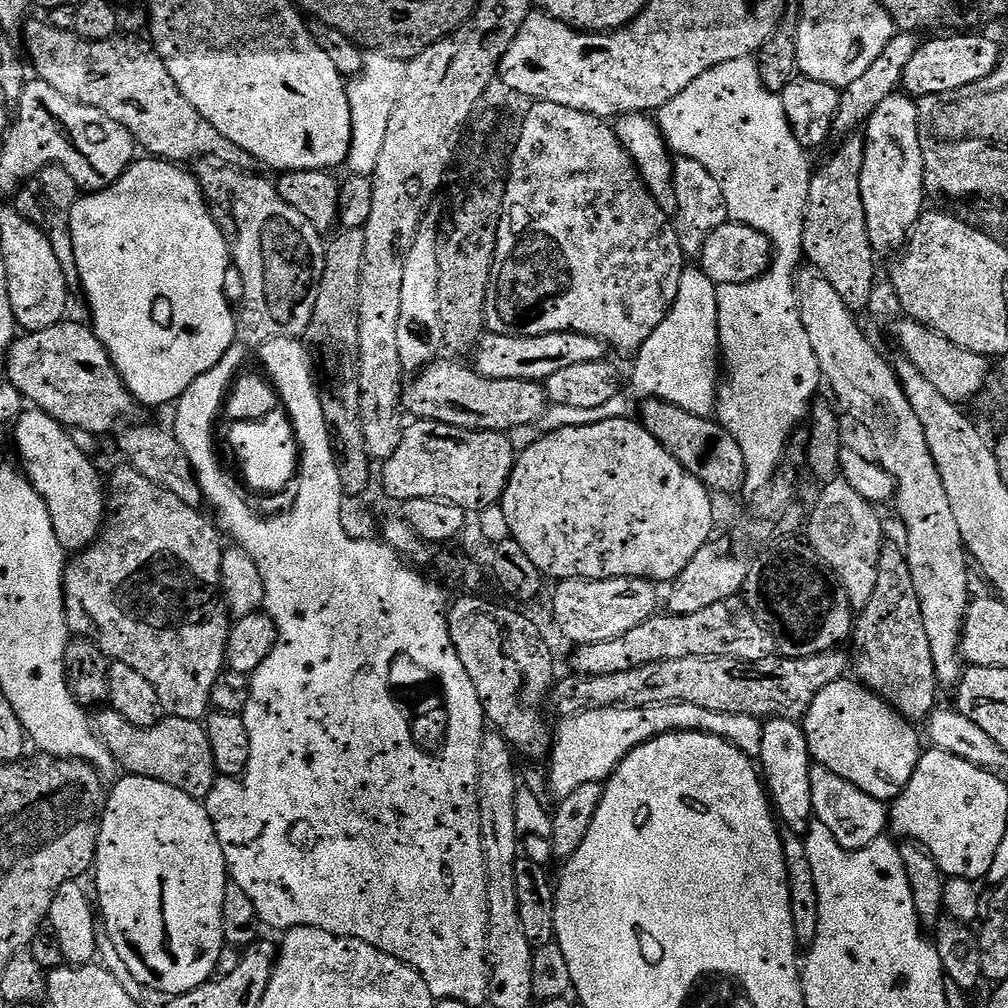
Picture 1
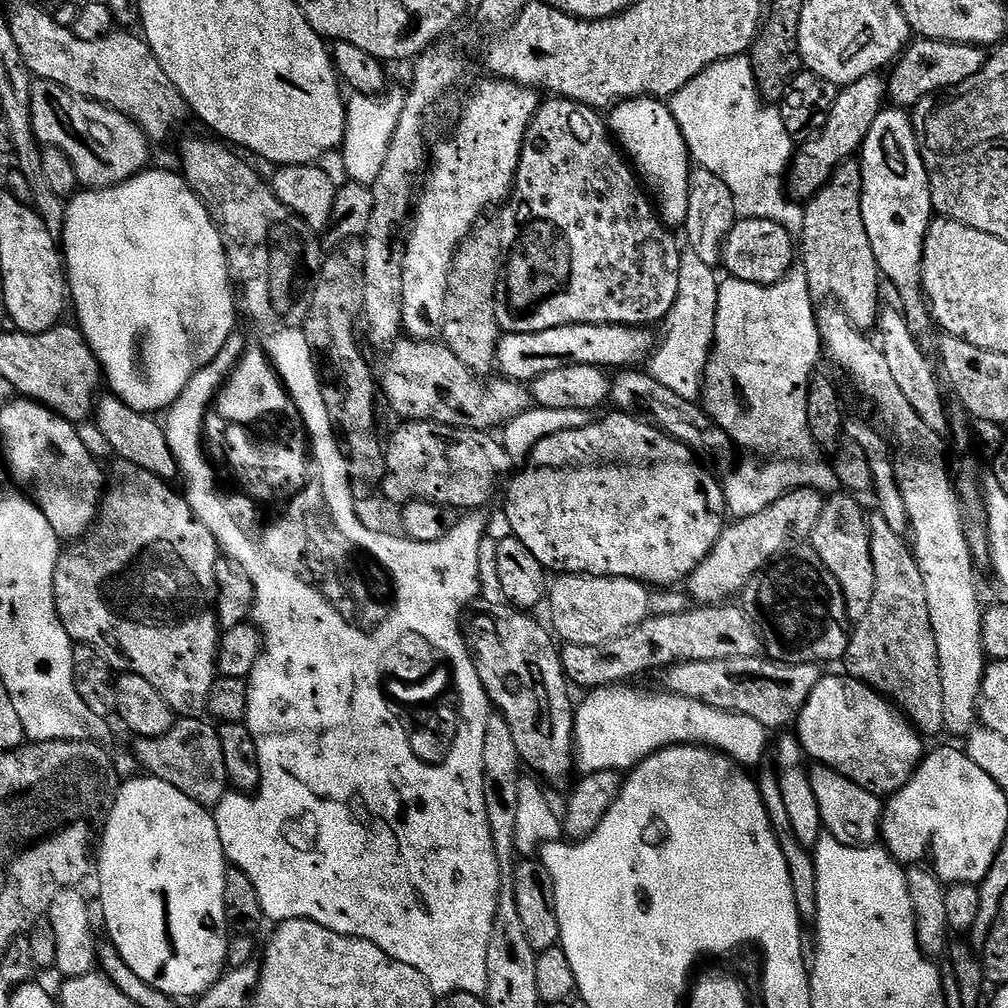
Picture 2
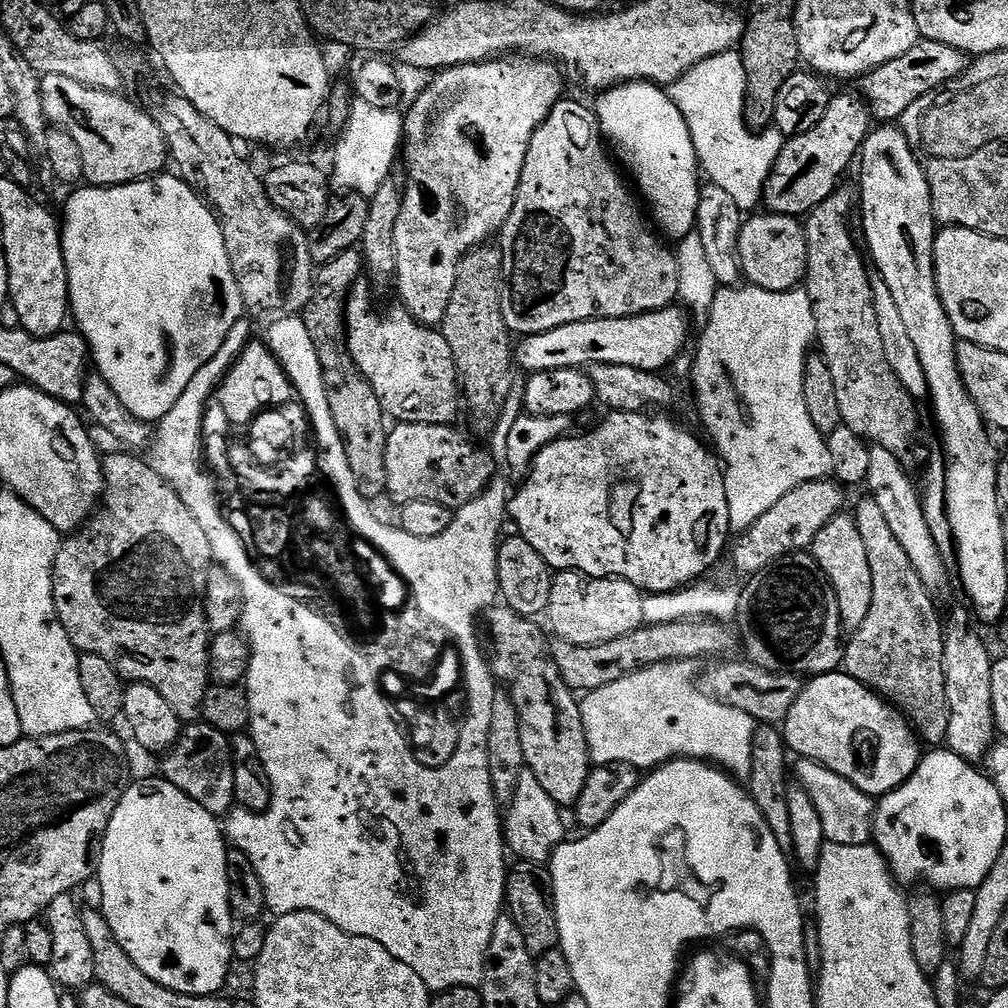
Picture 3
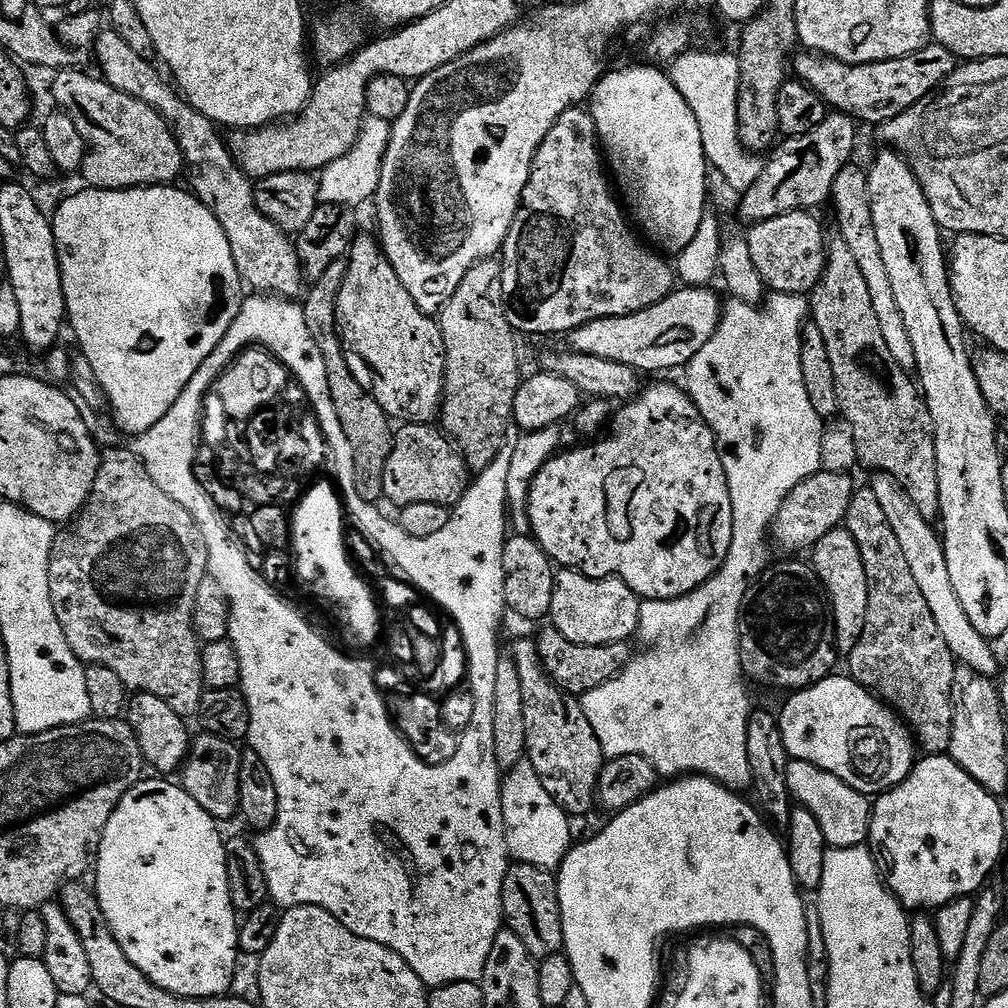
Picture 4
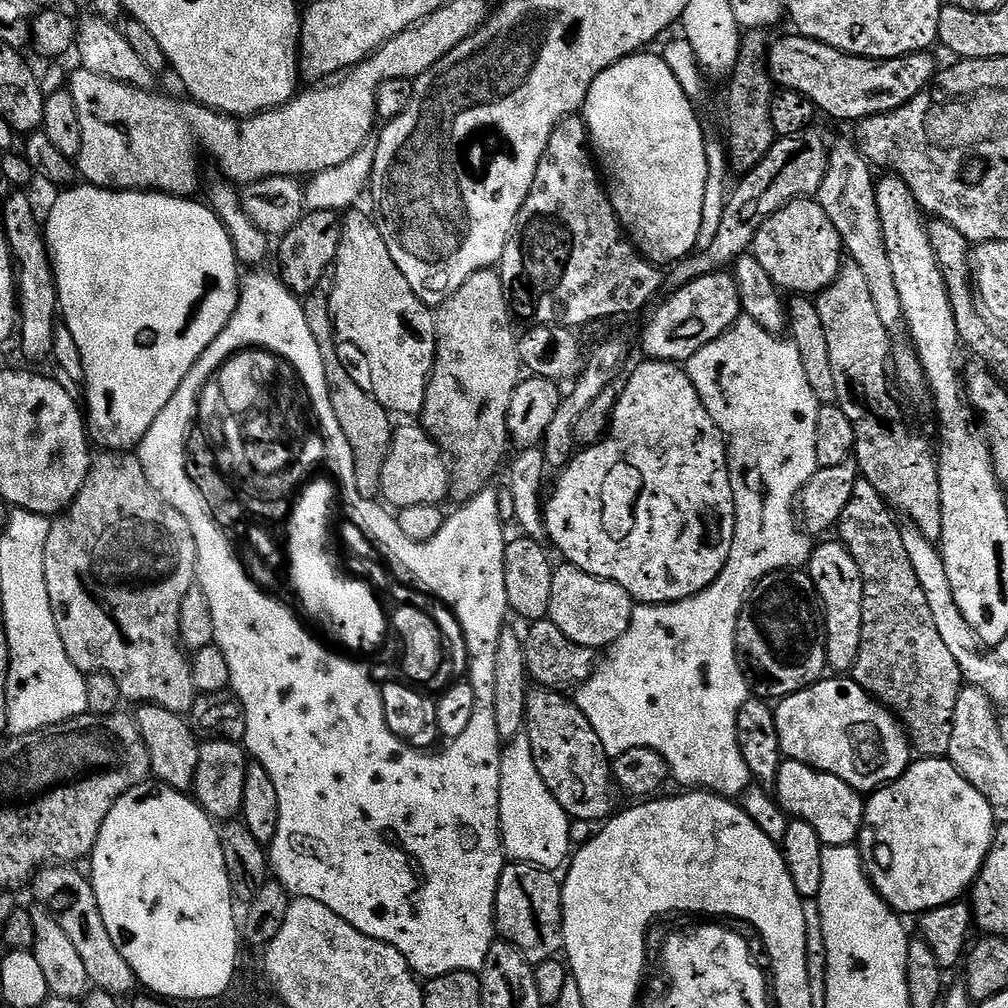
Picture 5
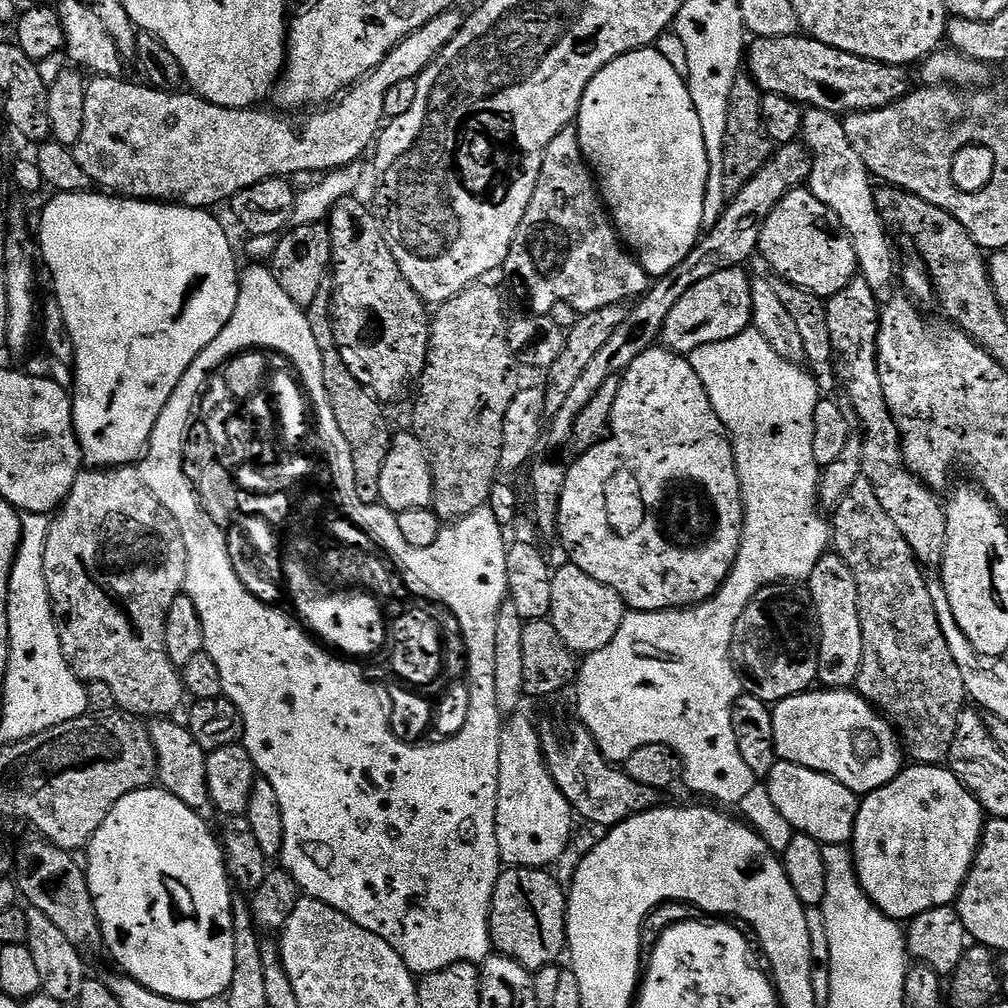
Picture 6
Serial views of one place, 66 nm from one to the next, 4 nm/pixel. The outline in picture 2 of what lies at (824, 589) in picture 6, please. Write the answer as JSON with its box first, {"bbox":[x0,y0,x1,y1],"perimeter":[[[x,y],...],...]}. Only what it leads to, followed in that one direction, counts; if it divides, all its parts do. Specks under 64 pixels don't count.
{"bbox":[810,494,874,622],"perimeter":[[[852,494],[827,497],[822,518],[814,526],[810,537],[812,549],[826,562],[826,570],[838,578],[842,586],[842,598],[846,598],[846,610],[849,621],[855,622],[866,618],[870,602],[874,602],[874,558],[870,558],[870,534],[868,533],[868,516]]]}

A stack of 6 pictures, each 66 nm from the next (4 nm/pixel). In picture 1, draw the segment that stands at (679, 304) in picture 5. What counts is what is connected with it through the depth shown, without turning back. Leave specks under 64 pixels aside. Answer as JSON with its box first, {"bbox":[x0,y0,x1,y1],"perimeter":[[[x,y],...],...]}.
{"bbox":[474,332,605,380],"perimeter":[[[488,332],[475,345],[474,367],[478,374],[491,380],[548,380],[550,374],[558,374],[566,366],[579,366],[582,362],[605,359],[605,341],[578,334],[577,332],[555,332],[541,336],[500,336]]]}

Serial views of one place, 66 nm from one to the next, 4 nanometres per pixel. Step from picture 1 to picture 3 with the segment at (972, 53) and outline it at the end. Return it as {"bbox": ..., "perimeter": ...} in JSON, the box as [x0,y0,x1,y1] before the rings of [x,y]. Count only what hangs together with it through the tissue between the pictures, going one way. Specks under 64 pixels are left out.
{"bbox":[858,40,969,122],"perimeter":[[[921,40],[906,54],[902,54],[902,58],[894,58],[882,66],[878,66],[874,71],[864,73],[859,81],[861,84],[858,92],[864,103],[868,105],[869,113],[877,121],[896,122],[899,121],[902,114],[906,114],[906,110],[910,110],[910,106],[914,106],[914,102],[918,102],[918,98],[931,92],[938,92],[941,88],[951,84],[954,78],[958,78],[968,69],[969,63],[969,57],[965,56],[963,52],[954,50],[954,46],[942,46],[942,42]]]}

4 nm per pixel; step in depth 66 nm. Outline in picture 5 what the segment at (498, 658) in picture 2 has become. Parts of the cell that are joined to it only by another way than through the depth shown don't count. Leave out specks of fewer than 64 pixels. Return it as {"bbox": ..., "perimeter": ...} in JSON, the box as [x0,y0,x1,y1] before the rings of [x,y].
{"bbox":[524,686,618,822],"perimeter":[[[539,686],[529,691],[524,722],[530,750],[534,754],[534,766],[538,766],[542,782],[546,782],[546,790],[554,794],[558,806],[562,806],[573,821],[604,822],[617,811],[618,789],[612,779],[610,757],[602,746],[602,738],[588,727],[583,707],[568,699],[572,698],[565,693]]]}

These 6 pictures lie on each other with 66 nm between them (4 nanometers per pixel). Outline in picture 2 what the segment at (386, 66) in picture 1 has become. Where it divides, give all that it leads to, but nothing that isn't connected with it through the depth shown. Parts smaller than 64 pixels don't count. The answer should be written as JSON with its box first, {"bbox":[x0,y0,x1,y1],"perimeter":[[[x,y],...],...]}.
{"bbox":[344,91,405,184],"perimeter":[[[389,91],[379,96],[353,95],[347,101],[348,117],[344,123],[344,172],[349,181],[354,184],[376,183],[382,165],[386,163],[386,150],[390,146],[390,138],[394,138],[394,130],[398,126],[398,118],[404,109],[405,93]]]}

